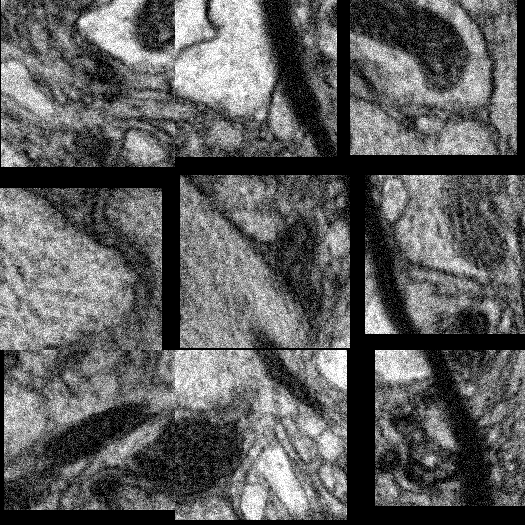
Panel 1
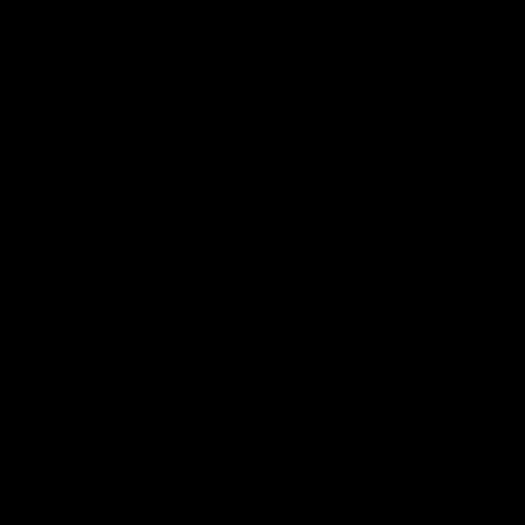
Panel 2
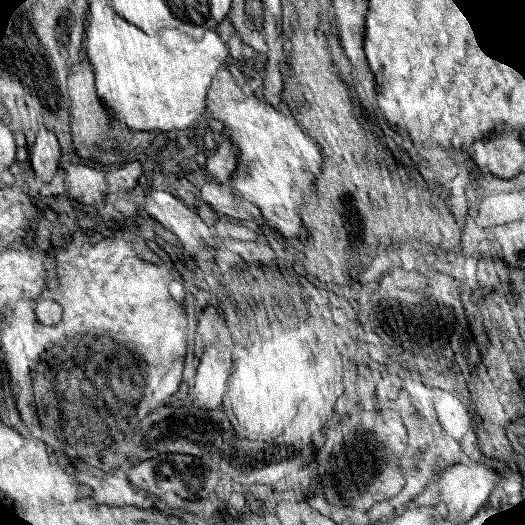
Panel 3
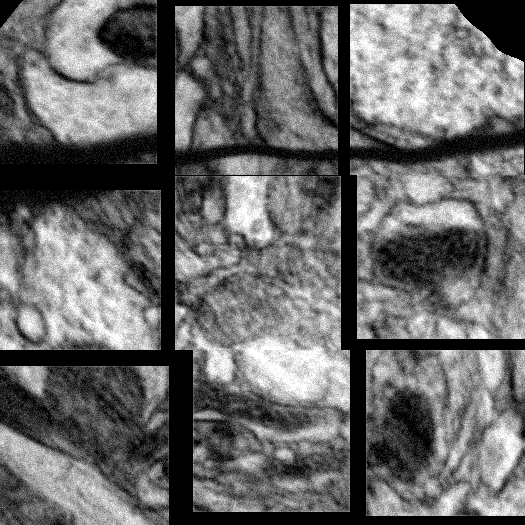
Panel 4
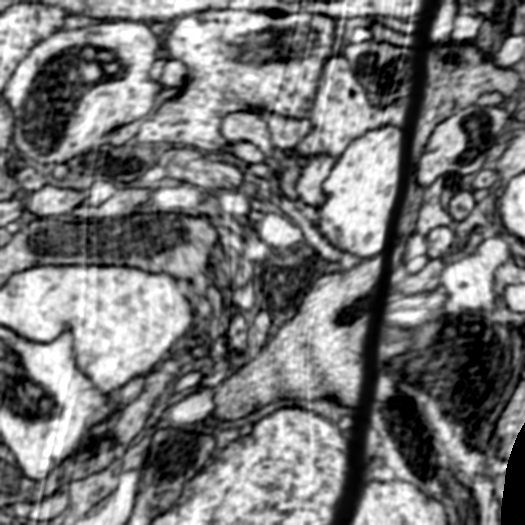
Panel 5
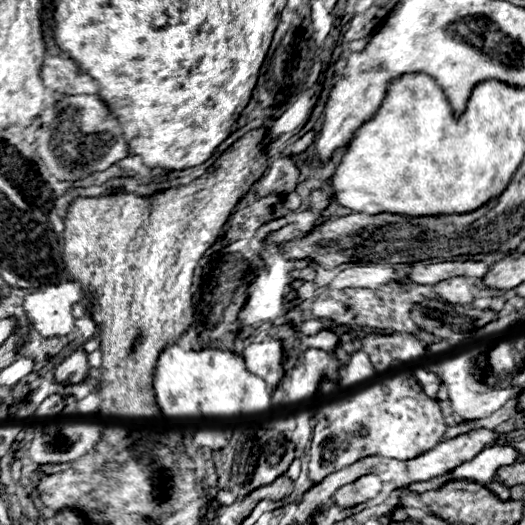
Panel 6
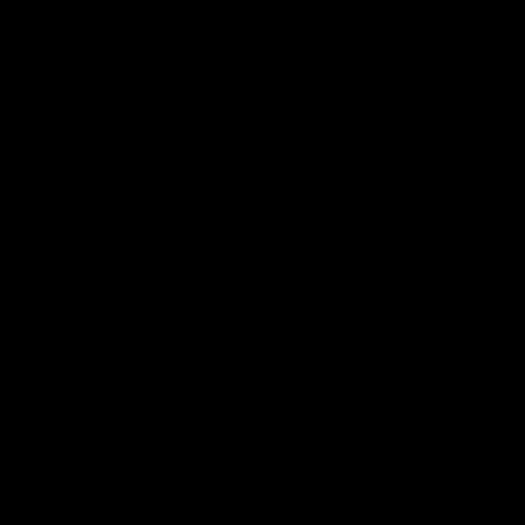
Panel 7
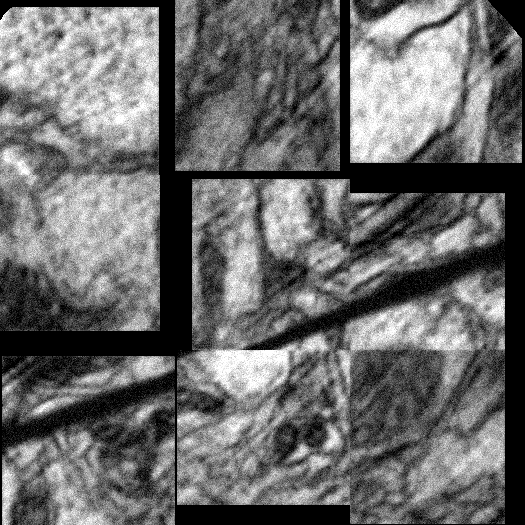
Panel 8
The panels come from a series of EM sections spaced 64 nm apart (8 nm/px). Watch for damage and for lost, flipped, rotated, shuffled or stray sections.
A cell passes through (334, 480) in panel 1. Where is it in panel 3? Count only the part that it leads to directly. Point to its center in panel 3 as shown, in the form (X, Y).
(386, 426)

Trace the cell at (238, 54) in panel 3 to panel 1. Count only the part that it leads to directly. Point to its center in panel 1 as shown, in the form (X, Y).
(131, 83)

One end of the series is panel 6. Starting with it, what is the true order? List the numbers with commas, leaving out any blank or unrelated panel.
6, 5, 1, 8, 3, 4

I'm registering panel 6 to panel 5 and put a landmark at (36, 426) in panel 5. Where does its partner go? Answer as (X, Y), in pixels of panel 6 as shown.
(446, 12)

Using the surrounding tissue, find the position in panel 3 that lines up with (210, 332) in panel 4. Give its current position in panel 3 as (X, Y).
(231, 328)

